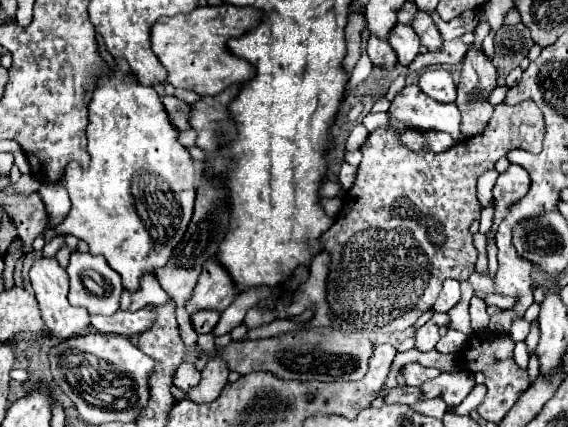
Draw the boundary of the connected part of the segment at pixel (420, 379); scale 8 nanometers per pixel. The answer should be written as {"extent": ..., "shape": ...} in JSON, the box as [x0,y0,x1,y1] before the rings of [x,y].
{"extent":[402,362,442,386],"shape":[[[416,362],[404,366],[402,370],[404,370],[404,378],[406,378],[406,384],[408,384],[408,386],[420,386],[420,384],[424,384],[426,380],[436,378],[436,376],[442,372],[442,370],[438,370],[438,368],[424,368],[424,366],[416,364]]]}

